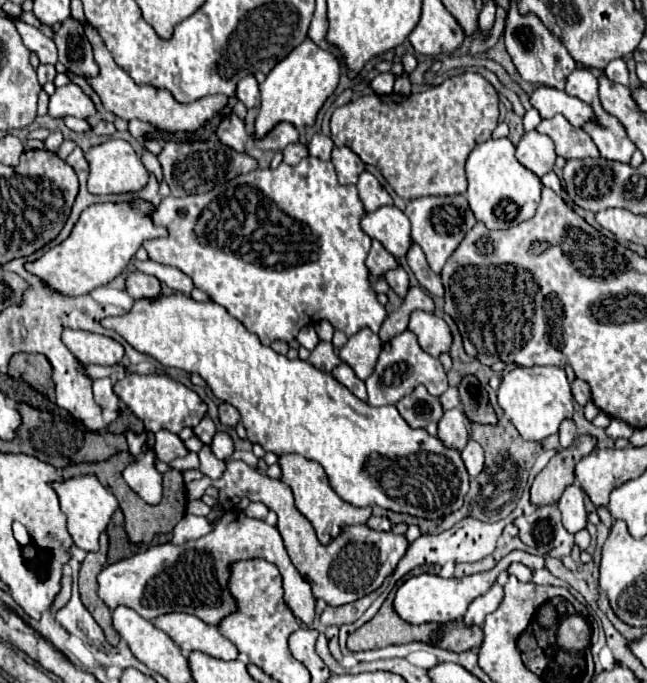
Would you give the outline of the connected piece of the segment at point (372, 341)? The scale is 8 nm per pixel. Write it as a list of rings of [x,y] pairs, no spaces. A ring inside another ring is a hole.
[[[365,327],[359,333],[351,335],[349,341],[339,349],[339,359],[345,361],[359,379],[367,379],[377,363],[381,345],[383,343],[379,341],[377,333]]]

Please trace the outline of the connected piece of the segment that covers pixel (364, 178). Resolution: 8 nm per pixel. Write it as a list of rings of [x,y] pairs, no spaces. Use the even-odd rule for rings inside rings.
[[[363,171],[359,175],[357,191],[359,191],[359,199],[365,205],[365,211],[375,211],[383,205],[393,205],[393,199],[389,197],[389,193],[383,189],[383,185],[377,181],[377,177],[371,175],[369,171]]]

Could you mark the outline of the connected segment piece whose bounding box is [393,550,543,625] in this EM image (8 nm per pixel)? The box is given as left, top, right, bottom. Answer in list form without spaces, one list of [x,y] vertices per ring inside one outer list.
[[[514,550],[503,557],[498,564],[488,570],[481,573],[467,575],[467,577],[461,577],[461,579],[443,579],[439,575],[431,575],[431,573],[421,573],[421,575],[415,575],[415,577],[409,577],[395,593],[395,601],[393,601],[393,607],[397,611],[397,615],[401,619],[405,619],[407,623],[413,623],[413,625],[421,625],[421,623],[429,623],[429,621],[435,621],[435,623],[447,623],[447,621],[455,621],[455,619],[461,619],[463,613],[467,611],[469,603],[483,595],[497,579],[497,575],[501,571],[505,571],[509,567],[509,563],[513,561],[521,561],[523,565],[527,565],[529,569],[543,569],[543,557],[539,555],[531,555],[527,551]]]

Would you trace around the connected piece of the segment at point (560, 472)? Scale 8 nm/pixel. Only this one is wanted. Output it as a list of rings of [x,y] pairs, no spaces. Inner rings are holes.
[[[585,435],[577,437],[571,447],[559,449],[557,455],[547,463],[547,467],[535,477],[531,485],[531,503],[535,507],[545,507],[557,503],[563,489],[575,481],[575,463],[585,457],[595,447],[595,439]]]

